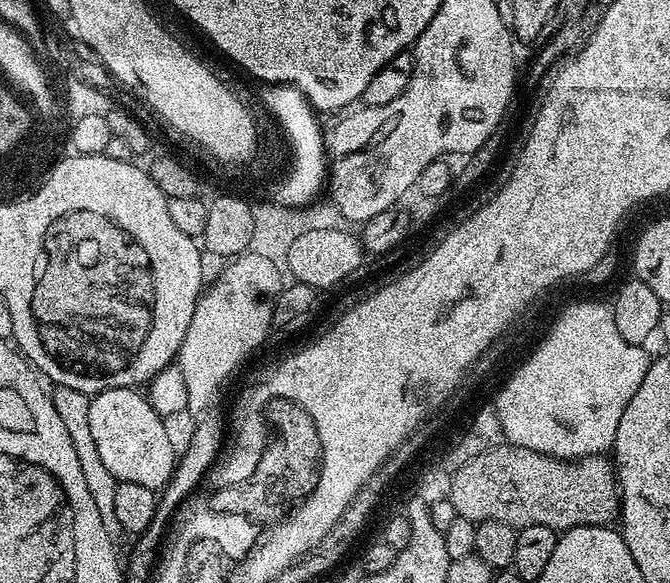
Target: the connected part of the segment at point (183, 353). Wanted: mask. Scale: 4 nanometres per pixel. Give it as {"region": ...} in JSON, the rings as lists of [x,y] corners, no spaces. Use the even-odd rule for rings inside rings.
{"region":[[[249,250],[225,263],[228,265],[221,270],[220,277],[203,289],[178,357],[189,386],[195,385],[199,376],[205,376],[213,386],[224,373],[235,373],[239,364],[273,331],[272,311],[282,287],[282,268],[271,259],[275,260],[263,251]]]}

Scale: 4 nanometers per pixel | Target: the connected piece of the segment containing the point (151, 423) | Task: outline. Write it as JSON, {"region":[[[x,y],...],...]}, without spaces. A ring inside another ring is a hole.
{"region":[[[107,388],[90,399],[90,435],[94,438],[94,446],[98,446],[102,466],[106,466],[119,483],[134,482],[153,490],[163,490],[167,486],[175,472],[178,448],[172,445],[172,436],[164,424],[167,424],[165,417],[156,413],[147,395],[136,388]]]}

